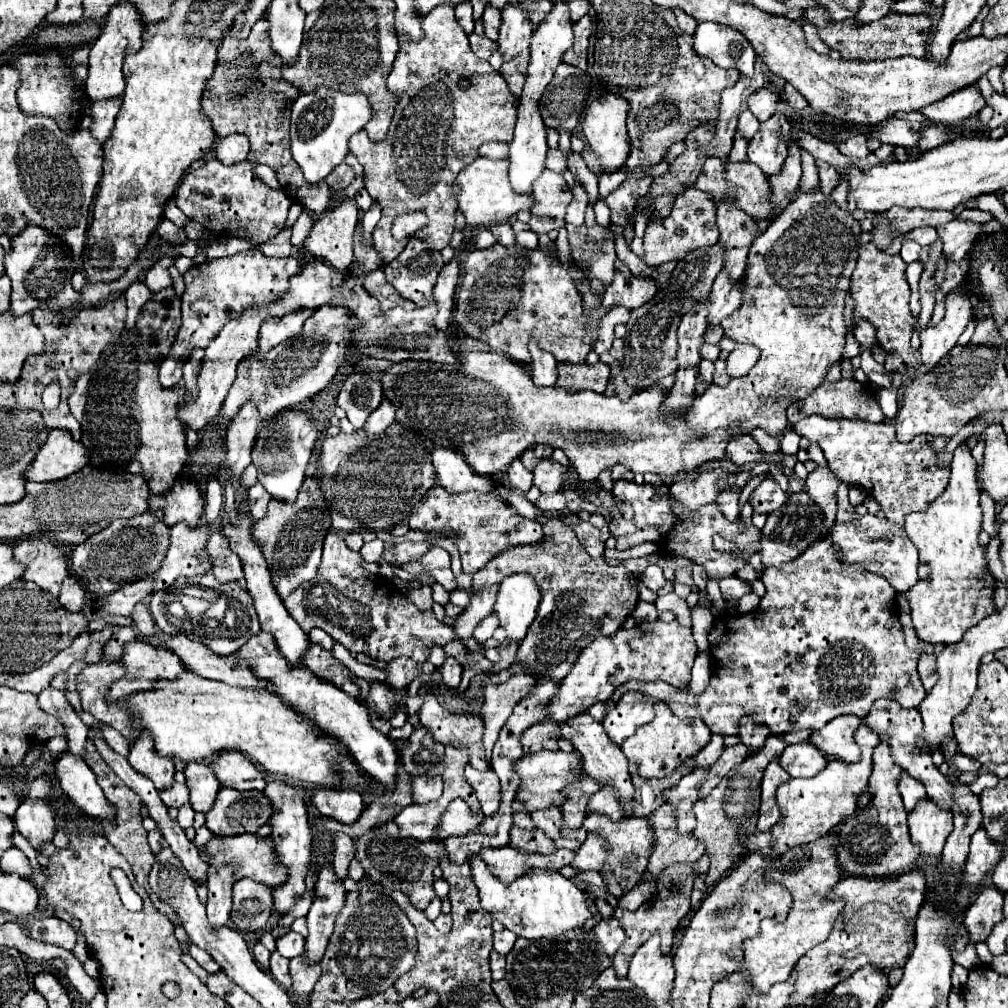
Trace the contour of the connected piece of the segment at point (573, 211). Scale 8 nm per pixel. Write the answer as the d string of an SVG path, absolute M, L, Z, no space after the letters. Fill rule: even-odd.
M577 182L575 188L573 188L573 200L567 208L567 222L569 224L575 224L575 226L583 226L583 218L585 218L585 208L589 204L589 198L587 198L587 192L585 188Z

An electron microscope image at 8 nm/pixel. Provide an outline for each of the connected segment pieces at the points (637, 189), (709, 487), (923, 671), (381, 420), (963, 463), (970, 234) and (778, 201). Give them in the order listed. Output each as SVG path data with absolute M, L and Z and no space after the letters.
M627 176L627 180L603 200L611 210L613 224L617 224L617 226L627 224L627 220L635 208L635 202L647 194L651 182L653 182L651 176L643 176L641 180L631 180L631 176Z
M699 470L699 474L691 474L691 478L679 478L669 492L675 494L675 500L687 506L689 510L697 510L703 504L715 502L719 496L719 490L715 490L715 482L719 478L727 478L729 472L723 470Z
M921 654L919 656L919 678L921 678L927 692L937 682L937 662L935 662L935 658L937 658L935 654Z
M383 398L381 406L369 416L369 420L367 420L367 424L365 424L363 430L369 432L369 434L381 434L393 422L395 422L395 406L393 406L391 400Z
M961 444L953 452L951 478L945 492L925 510L905 518L907 536L919 548L919 558L931 566L929 580L917 582L909 592L911 618L917 636L929 644L955 644L963 634L979 624L981 618L995 610L993 586L995 578L989 572L983 548L979 546L981 506L977 484L977 462L969 446Z
M951 220L949 224L935 226L939 238L943 240L943 254L953 262L961 262L963 256L971 250L973 242L981 234L981 226L975 222Z
M791 138L791 148L789 148L789 156L785 160L785 166L779 174L775 174L775 178L769 178L771 184L771 192L773 192L773 206L783 210L789 204L789 194L793 194L799 186L799 178L801 178L801 148L799 144Z

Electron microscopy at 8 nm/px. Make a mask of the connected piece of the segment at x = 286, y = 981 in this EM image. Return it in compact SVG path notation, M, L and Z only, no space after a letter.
M279 952L271 954L271 968L269 970L271 970L271 976L275 976L275 980L281 986L285 986L285 988L291 987L292 980L289 978L289 960L283 958Z

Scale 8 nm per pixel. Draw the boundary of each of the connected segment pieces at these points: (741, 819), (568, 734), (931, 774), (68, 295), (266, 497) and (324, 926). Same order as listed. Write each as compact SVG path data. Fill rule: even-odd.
M771 734L765 742L765 746L759 750L757 756L747 758L743 764L739 764L733 770L733 776L725 776L709 796L699 798L695 802L695 816L697 816L697 828L693 830L693 836L705 842L707 854L711 856L711 866L707 872L707 886L717 884L721 878L727 876L743 858L745 848L739 844L739 840L747 834L751 834L757 826L757 814L759 814L759 786L763 772L767 764L783 754L787 748L787 742L781 740L779 734ZM747 786L757 786L757 788L747 788Z
M579 712L577 716L565 720L565 722L559 722L559 732L557 732L557 738L559 740L569 740L573 744L573 748L577 752L583 754L585 758L585 768L587 768L587 774L597 780L597 782L613 782L615 784L615 790L619 792L619 800L625 808L625 818L631 816L631 794L633 794L633 784L631 784L631 776L629 776L629 770L627 770L627 758L625 754L621 752L621 748L609 740L603 724L595 718L591 718L587 712Z
M879 700L875 702L875 706L871 708L871 714L867 714L867 718L863 718L865 726L871 726L877 734L887 734L889 736L889 744L891 744L891 754L893 760L907 770L913 778L917 778L919 782L923 782L923 786L927 788L927 796L933 798L939 806L943 808L953 808L953 788L947 782L947 778L935 768L935 764L931 762L931 754L927 750L927 742L923 742L921 732L923 732L923 720L917 712L917 708L903 708L899 702L891 702L891 700Z
M29 224L17 236L11 238L11 250L5 254L7 276L13 282L11 294L11 312L25 314L35 308L43 310L59 310L79 304L81 296L71 286L71 272L59 270L59 264L73 264L73 254L67 242L59 236L49 234L45 228L37 224Z
M255 484L249 488L249 512L253 518L263 518L267 514L267 504L271 500L271 494L261 486Z
M325 864L319 872L319 880L315 886L315 900L307 914L309 936L305 940L305 950L309 954L309 962L317 962L323 958L327 942L333 934L335 916L341 912L345 904L347 890L343 880L335 874L333 864Z

